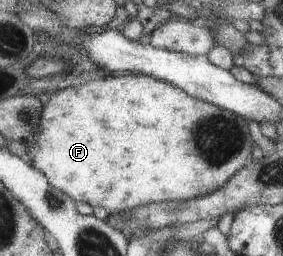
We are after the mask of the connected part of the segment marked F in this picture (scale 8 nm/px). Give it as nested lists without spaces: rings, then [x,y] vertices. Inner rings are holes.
[[[112,74],[101,80],[69,86],[57,94],[52,94],[44,106],[43,120],[41,120],[39,130],[37,130],[37,138],[26,143],[28,156],[33,166],[47,176],[51,186],[62,190],[76,201],[88,203],[92,208],[103,207],[108,213],[133,210],[139,206],[153,203],[177,203],[178,200],[195,200],[201,196],[209,196],[223,188],[237,172],[247,168],[247,164],[251,161],[253,148],[258,147],[249,134],[249,121],[246,118],[227,109],[219,108],[215,104],[199,100],[199,98],[195,98],[179,88],[178,85],[149,74]]]

